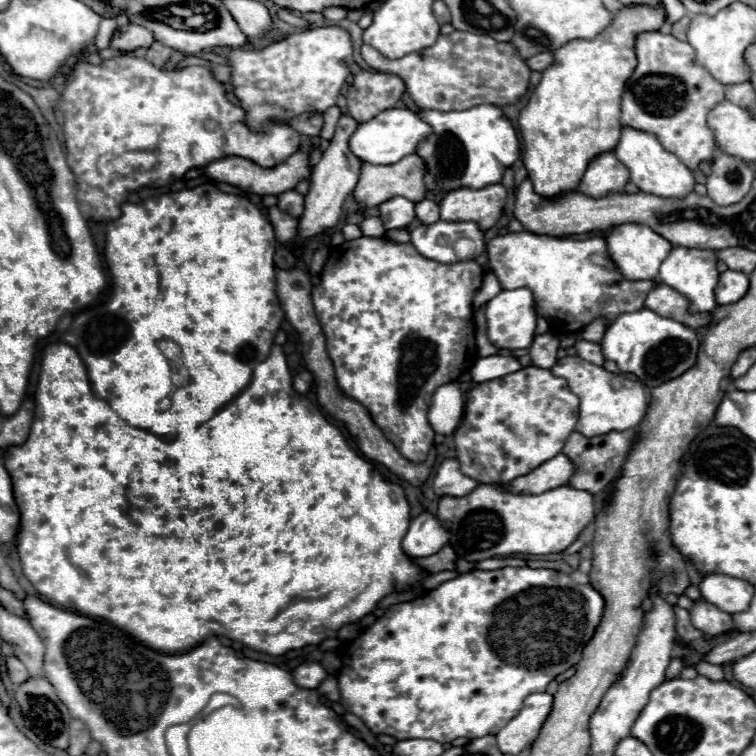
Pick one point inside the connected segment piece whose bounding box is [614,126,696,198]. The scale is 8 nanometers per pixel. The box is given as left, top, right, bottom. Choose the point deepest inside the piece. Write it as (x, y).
(653, 169)

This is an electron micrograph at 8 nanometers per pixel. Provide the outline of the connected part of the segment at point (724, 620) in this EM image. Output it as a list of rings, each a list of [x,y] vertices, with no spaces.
[[[704,600],[694,602],[690,616],[692,616],[694,628],[698,628],[700,632],[704,632],[710,638],[720,638],[720,636],[726,636],[734,630],[732,616],[728,612],[714,608],[714,604],[704,602]]]

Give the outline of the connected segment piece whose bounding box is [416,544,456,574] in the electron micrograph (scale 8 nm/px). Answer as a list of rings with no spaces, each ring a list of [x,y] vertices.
[[[446,544],[440,552],[436,552],[432,556],[426,556],[422,560],[416,560],[416,564],[422,566],[430,574],[442,572],[442,570],[456,570],[456,552],[450,544]]]

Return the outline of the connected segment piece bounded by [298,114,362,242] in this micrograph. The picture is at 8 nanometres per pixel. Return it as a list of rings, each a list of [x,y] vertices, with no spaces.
[[[346,114],[340,116],[336,132],[334,132],[328,148],[324,150],[322,160],[314,166],[314,172],[312,172],[312,178],[310,178],[312,186],[310,186],[310,192],[306,194],[306,210],[304,210],[304,216],[300,218],[300,226],[298,226],[300,242],[304,242],[306,238],[334,226],[338,222],[338,218],[340,218],[344,198],[358,184],[360,170],[362,170],[362,160],[356,154],[352,154],[352,150],[348,146],[348,140],[354,134],[354,130],[358,128],[358,124],[360,122],[356,122],[352,116],[346,116]]]

